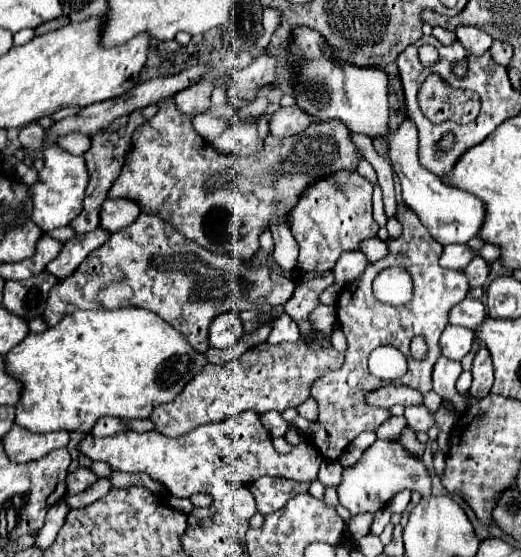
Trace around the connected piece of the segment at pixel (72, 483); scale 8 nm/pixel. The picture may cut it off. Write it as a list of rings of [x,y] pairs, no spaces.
[[[78,469],[68,475],[68,493],[76,495],[76,493],[86,491],[88,487],[92,487],[96,483],[96,479],[98,477],[90,469]]]

